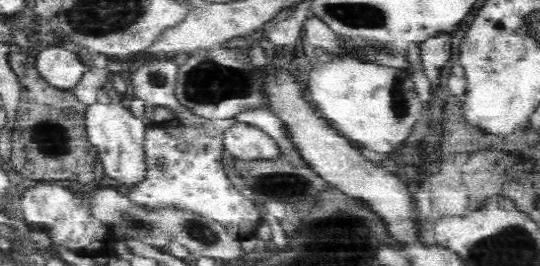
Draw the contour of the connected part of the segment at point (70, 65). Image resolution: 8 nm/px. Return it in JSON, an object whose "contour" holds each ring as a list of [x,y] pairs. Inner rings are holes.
{"contour":[[[54,45],[35,53],[31,64],[45,84],[60,91],[74,89],[87,70],[73,50]]]}

